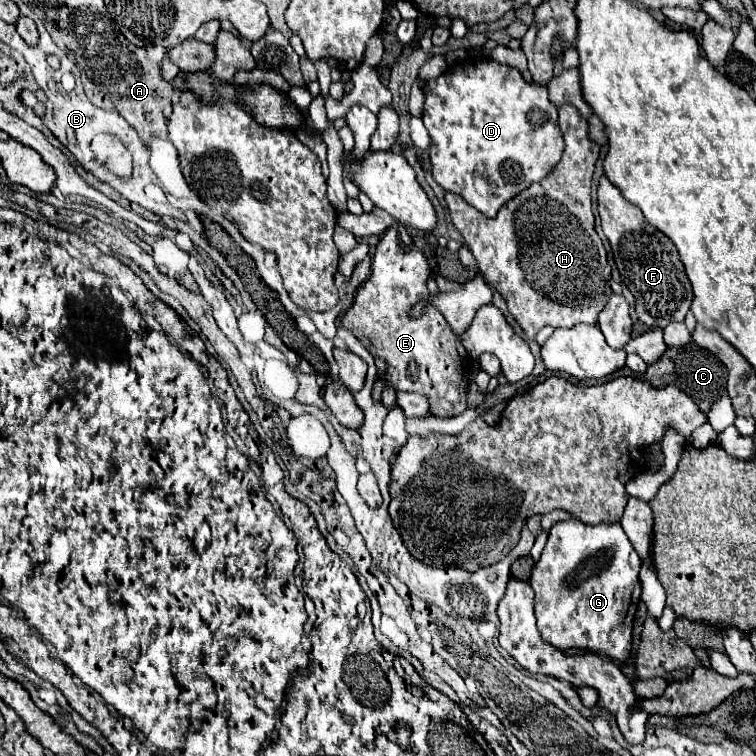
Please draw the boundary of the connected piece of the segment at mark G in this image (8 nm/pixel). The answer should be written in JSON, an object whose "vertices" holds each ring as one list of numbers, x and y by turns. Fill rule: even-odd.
{"vertices":[[577,520,557,522,549,532,547,546,529,580,531,588,535,590,535,616,543,640,561,650,589,648,589,652,605,654,619,662,625,662,631,652,633,616,637,612,641,596,639,568,641,558,619,522,601,522,595,526]]}

